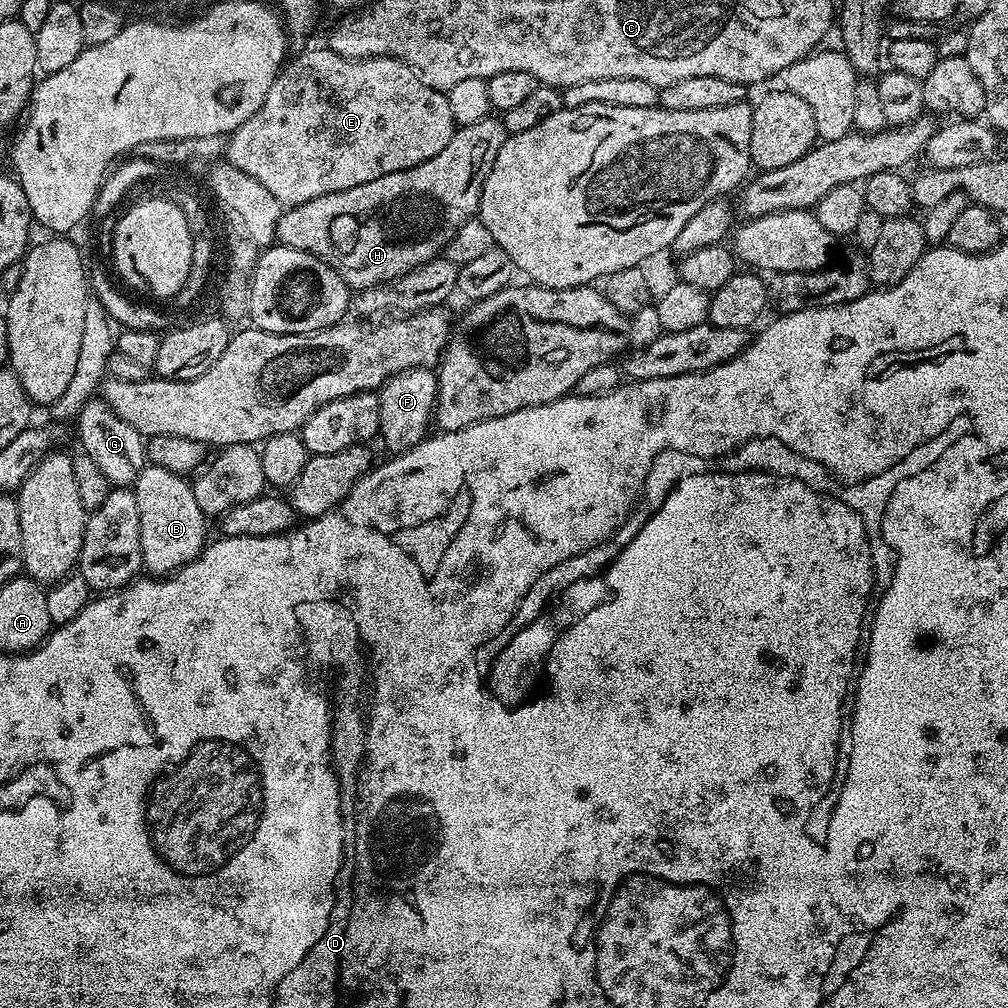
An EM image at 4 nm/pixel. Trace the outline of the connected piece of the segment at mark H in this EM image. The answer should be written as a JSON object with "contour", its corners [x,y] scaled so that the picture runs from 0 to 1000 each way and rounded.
{"contour":[[[488,118],[453,126],[431,157],[423,157],[407,169],[379,173],[371,181],[283,205],[274,225],[274,238],[319,256],[349,288],[381,282],[434,257],[448,233],[475,211],[478,185],[494,149],[504,140],[499,118]]]}

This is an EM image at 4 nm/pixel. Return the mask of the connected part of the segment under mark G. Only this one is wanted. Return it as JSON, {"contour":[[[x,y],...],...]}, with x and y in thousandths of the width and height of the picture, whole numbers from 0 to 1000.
{"contour":[[[92,395],[84,402],[73,417],[75,429],[79,432],[82,451],[93,454],[97,466],[105,470],[108,481],[125,484],[134,481],[137,470],[141,470],[145,459],[145,437],[129,419],[121,419],[117,411],[101,395]]]}

